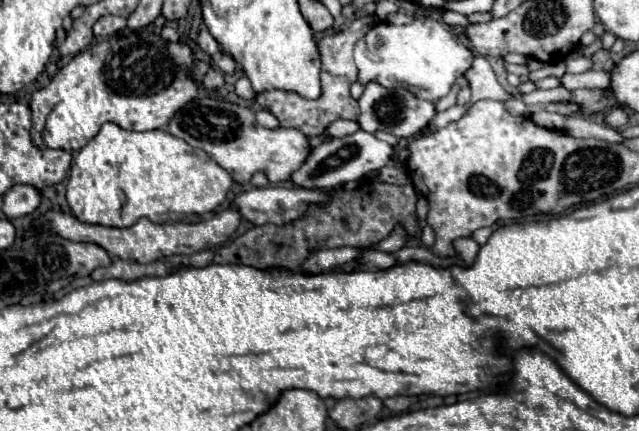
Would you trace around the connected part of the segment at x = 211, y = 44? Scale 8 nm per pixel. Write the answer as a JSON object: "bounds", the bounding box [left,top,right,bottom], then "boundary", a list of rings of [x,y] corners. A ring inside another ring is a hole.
{"bounds":[198,27,220,55],"boundary":[[[204,27],[204,29],[200,29],[200,35],[198,35],[198,45],[200,45],[200,49],[202,51],[206,51],[208,55],[216,55],[218,51],[220,51],[220,47],[218,47],[218,41],[210,35],[210,31]]]}

